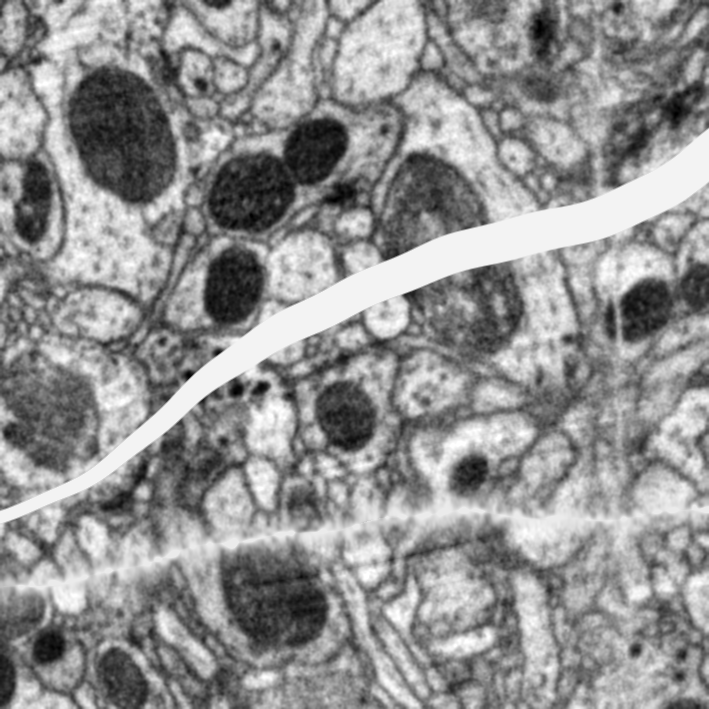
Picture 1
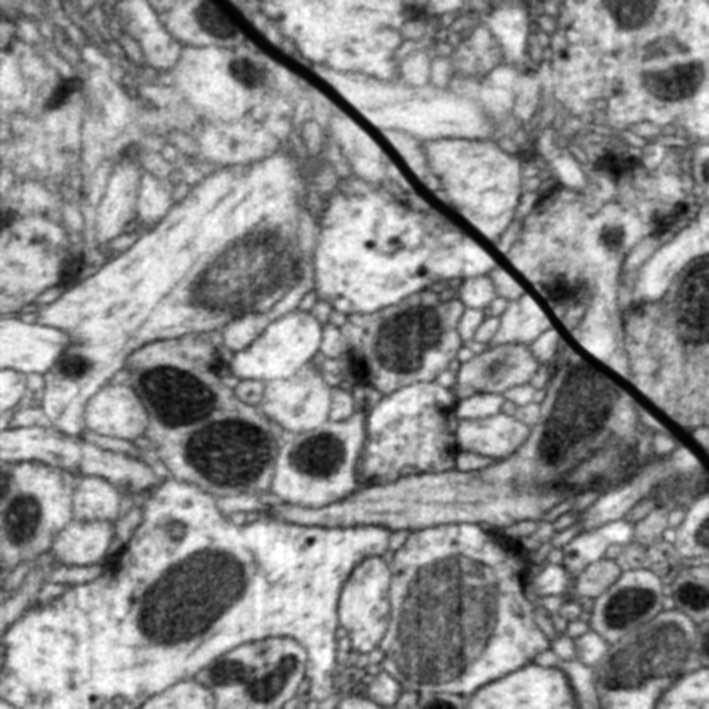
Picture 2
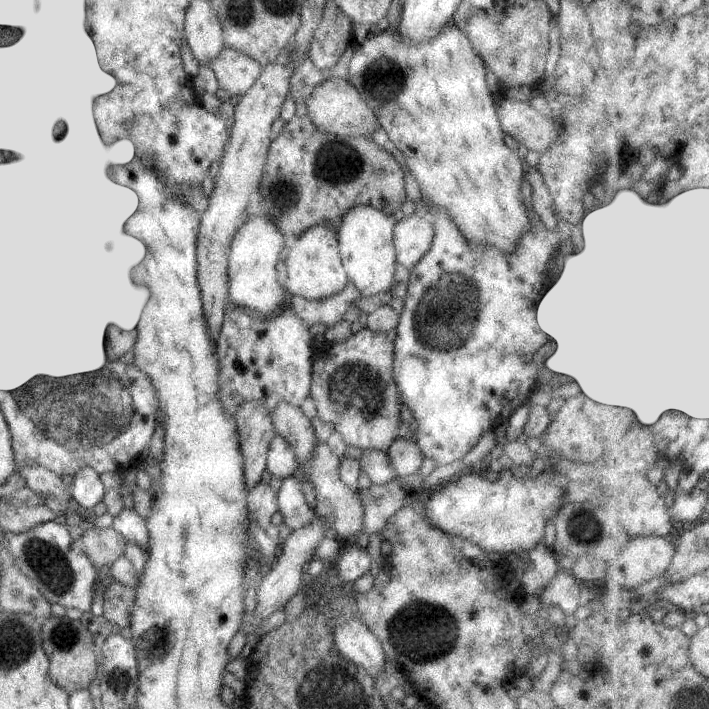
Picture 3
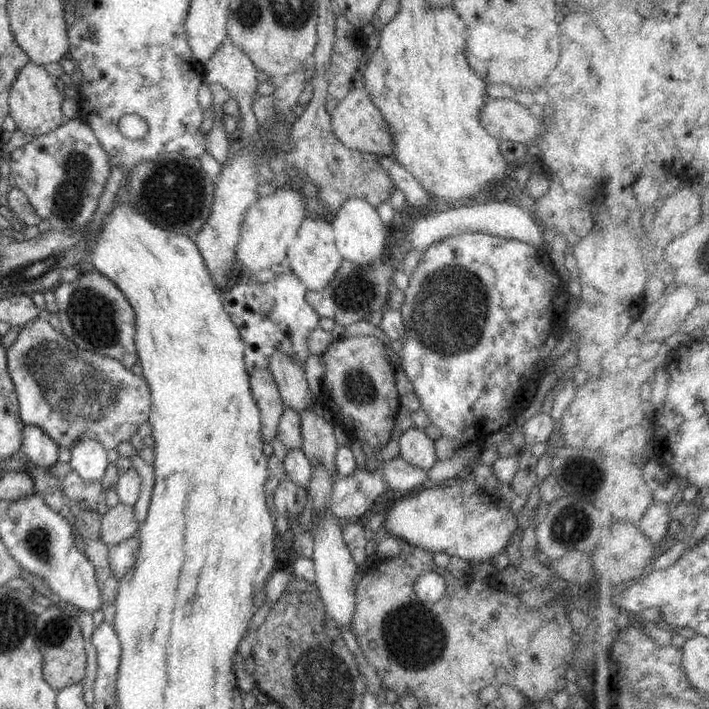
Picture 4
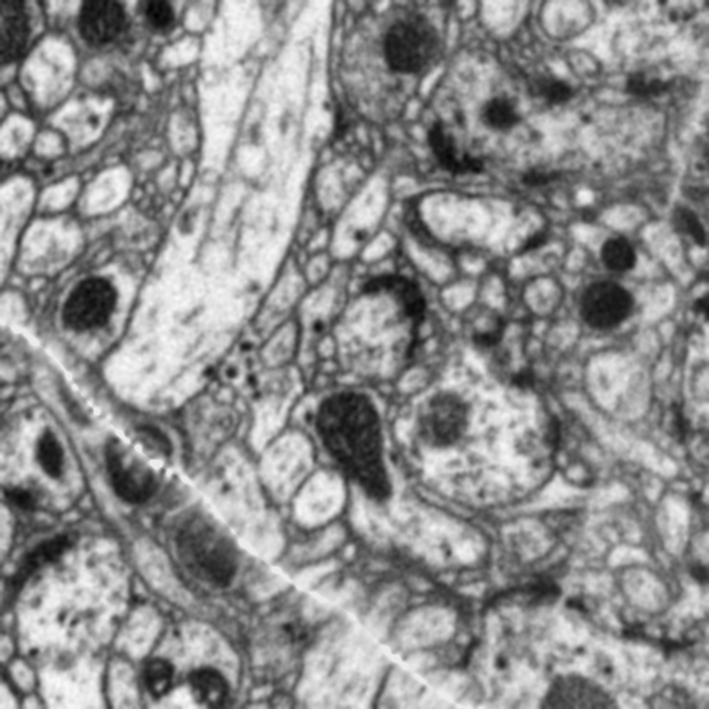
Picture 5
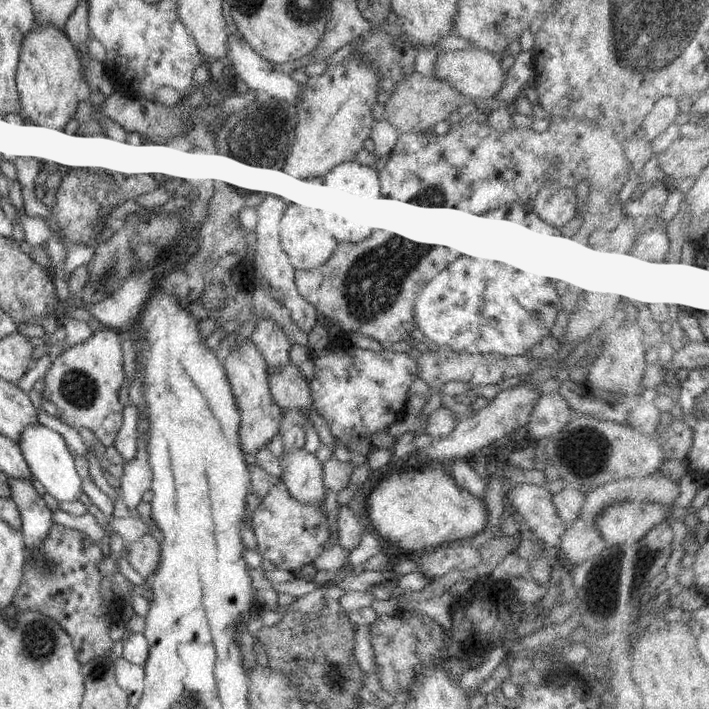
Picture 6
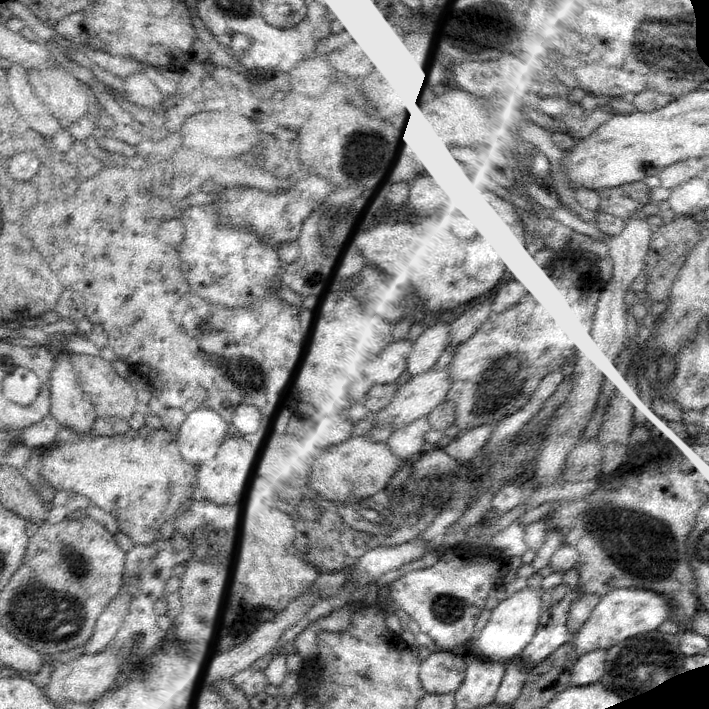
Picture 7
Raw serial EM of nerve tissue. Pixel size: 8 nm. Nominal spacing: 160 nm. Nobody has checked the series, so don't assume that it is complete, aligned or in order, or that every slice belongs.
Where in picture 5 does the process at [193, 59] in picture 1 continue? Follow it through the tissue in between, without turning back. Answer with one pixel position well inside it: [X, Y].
[122, 691]

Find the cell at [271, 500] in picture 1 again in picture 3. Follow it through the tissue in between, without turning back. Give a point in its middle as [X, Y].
[281, 461]

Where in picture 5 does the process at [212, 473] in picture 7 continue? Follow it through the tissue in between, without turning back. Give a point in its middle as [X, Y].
[287, 460]

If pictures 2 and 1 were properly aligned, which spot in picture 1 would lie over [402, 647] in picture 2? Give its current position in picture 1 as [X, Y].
[37, 351]

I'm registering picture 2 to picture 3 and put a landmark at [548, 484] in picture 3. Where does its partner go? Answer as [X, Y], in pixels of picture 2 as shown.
[448, 160]

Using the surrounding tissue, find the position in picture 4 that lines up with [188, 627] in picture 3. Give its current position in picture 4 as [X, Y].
[184, 614]

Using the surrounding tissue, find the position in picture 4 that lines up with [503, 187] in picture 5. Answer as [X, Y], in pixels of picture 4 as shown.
[436, 564]

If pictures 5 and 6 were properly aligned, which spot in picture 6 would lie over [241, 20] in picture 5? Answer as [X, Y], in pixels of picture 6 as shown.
[169, 672]

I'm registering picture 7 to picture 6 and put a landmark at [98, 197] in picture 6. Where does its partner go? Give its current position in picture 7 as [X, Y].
[271, 656]

